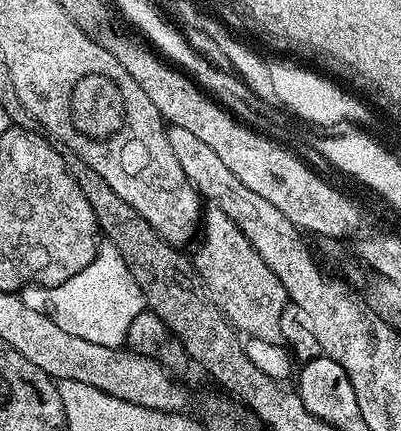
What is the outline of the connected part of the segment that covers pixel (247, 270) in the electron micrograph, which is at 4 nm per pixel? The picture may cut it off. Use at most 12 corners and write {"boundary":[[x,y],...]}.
{"boundary":[[224,211],[192,264],[239,334],[282,341],[284,283]]}

